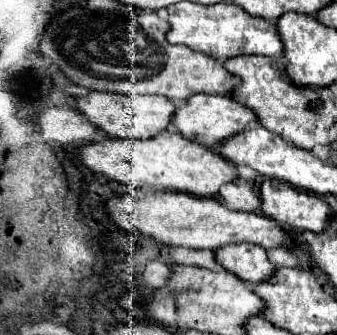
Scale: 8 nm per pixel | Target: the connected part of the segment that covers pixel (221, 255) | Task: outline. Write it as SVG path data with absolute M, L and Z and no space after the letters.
M257 244L221 246L219 250L215 250L215 260L225 270L243 278L249 284L257 284L257 282L269 278L275 270L275 266L269 262L265 250Z

